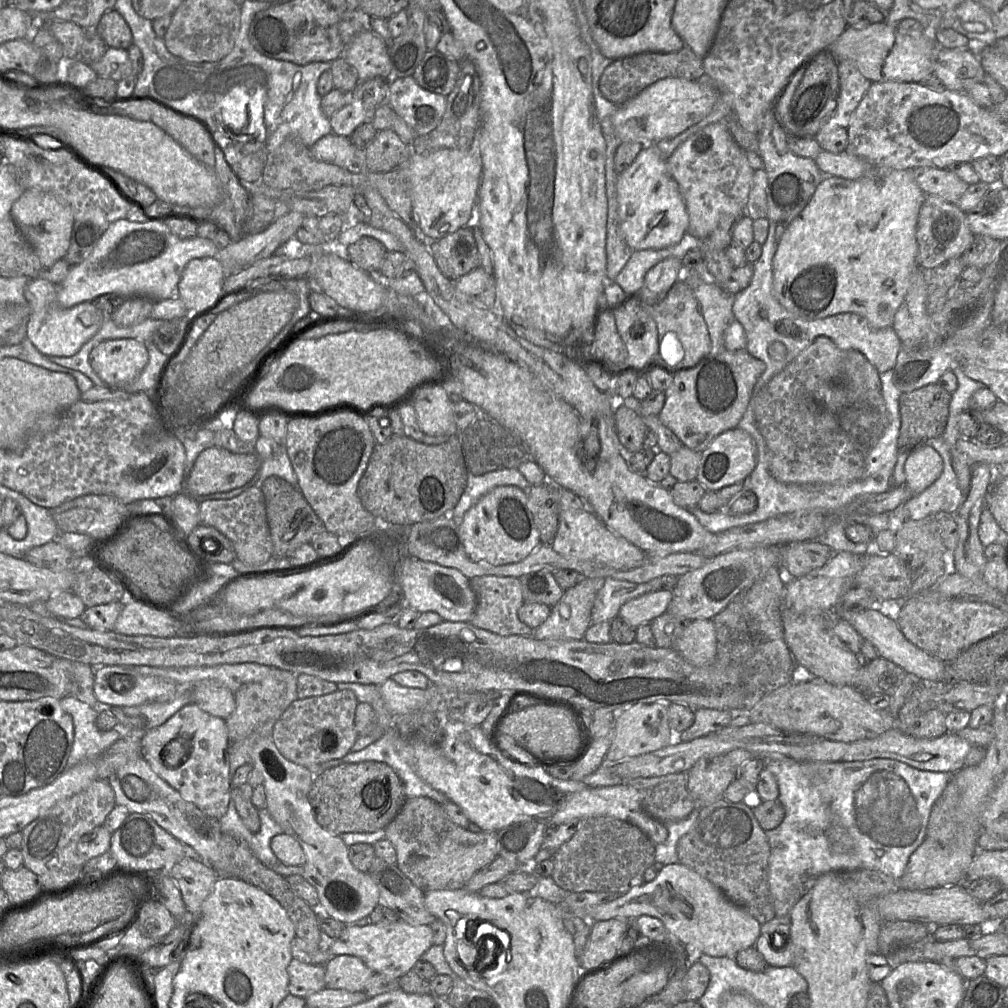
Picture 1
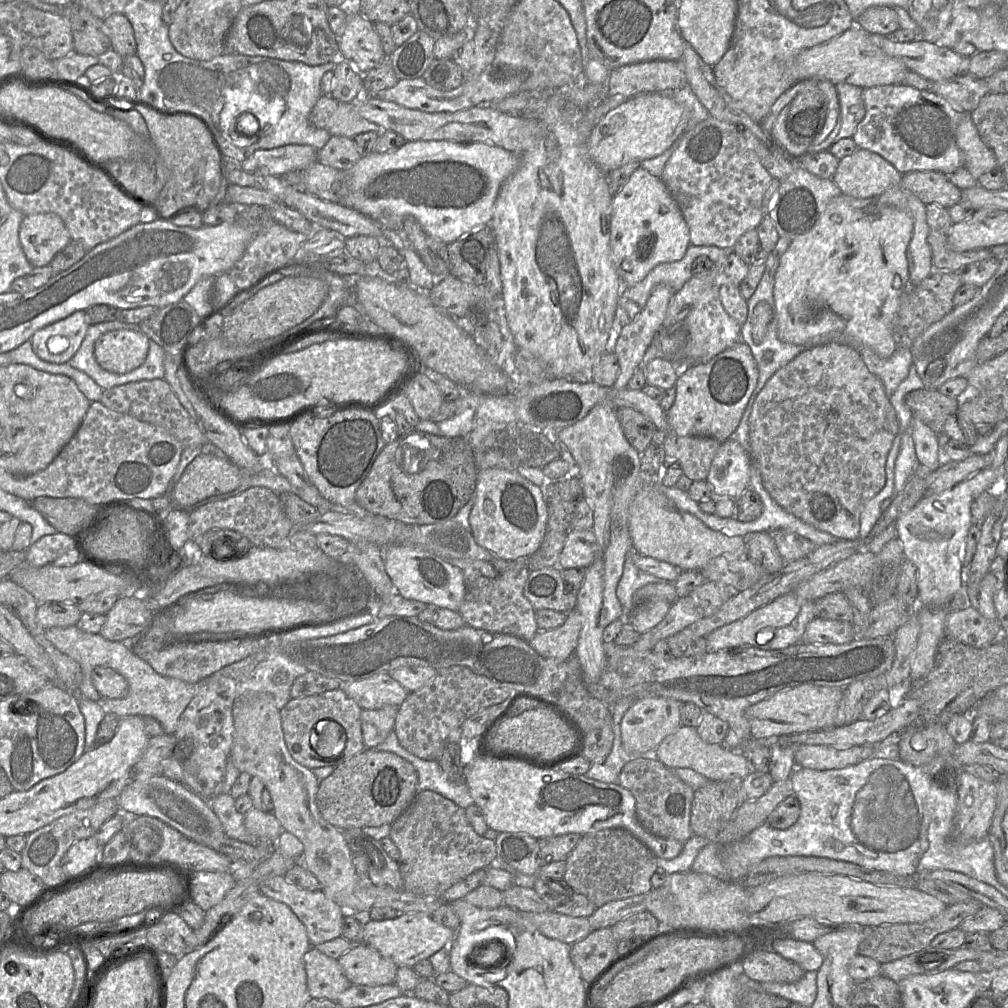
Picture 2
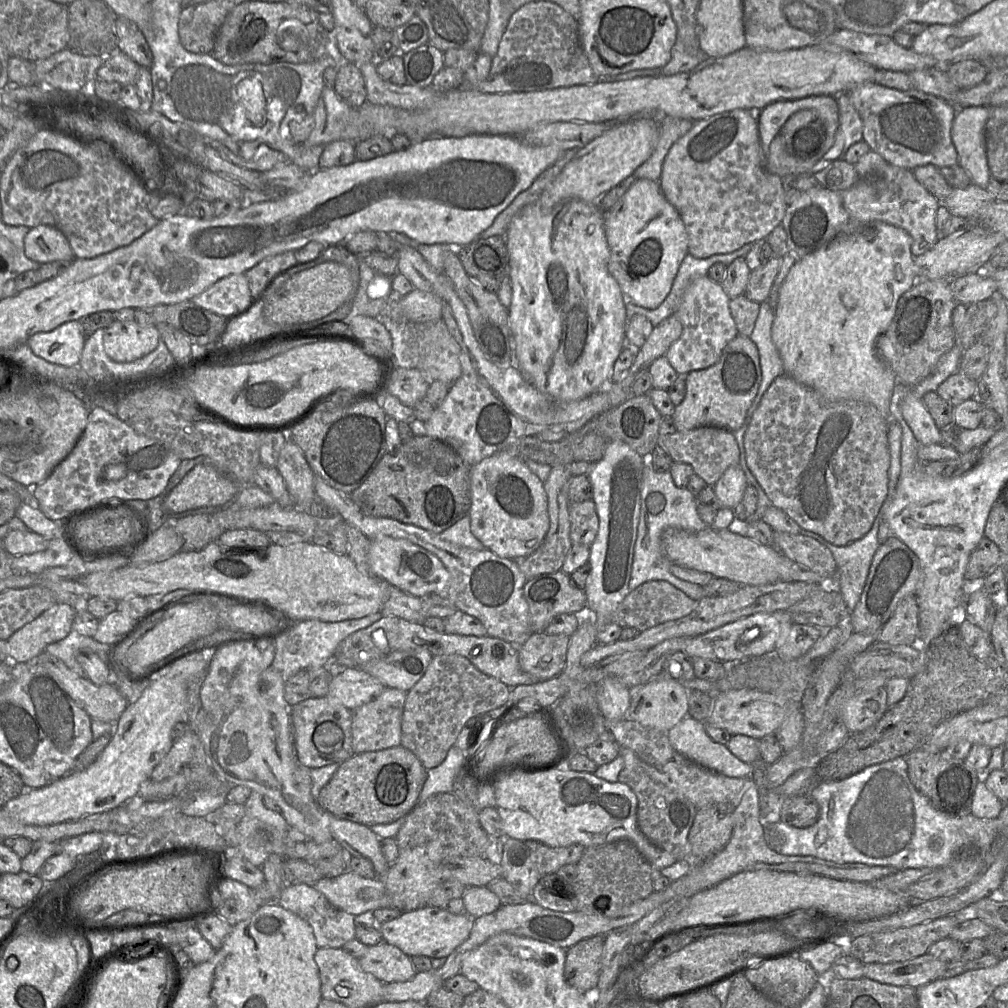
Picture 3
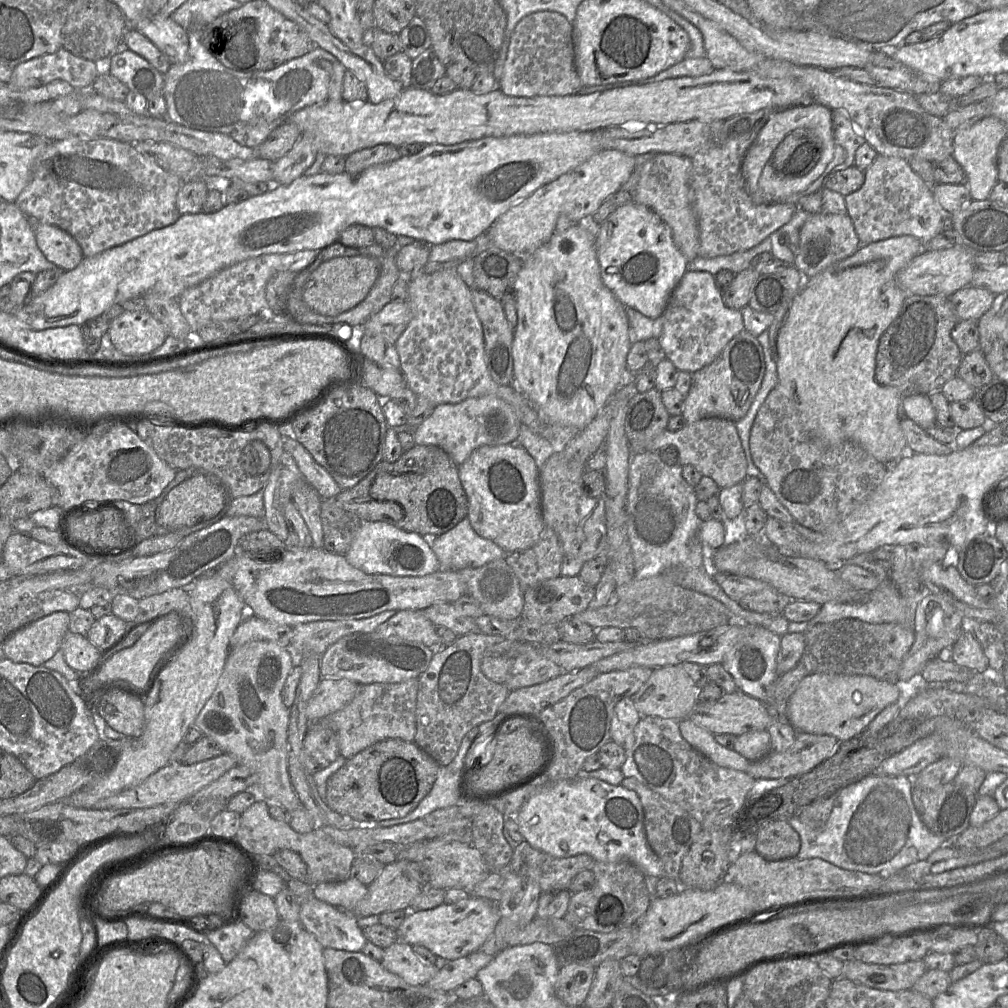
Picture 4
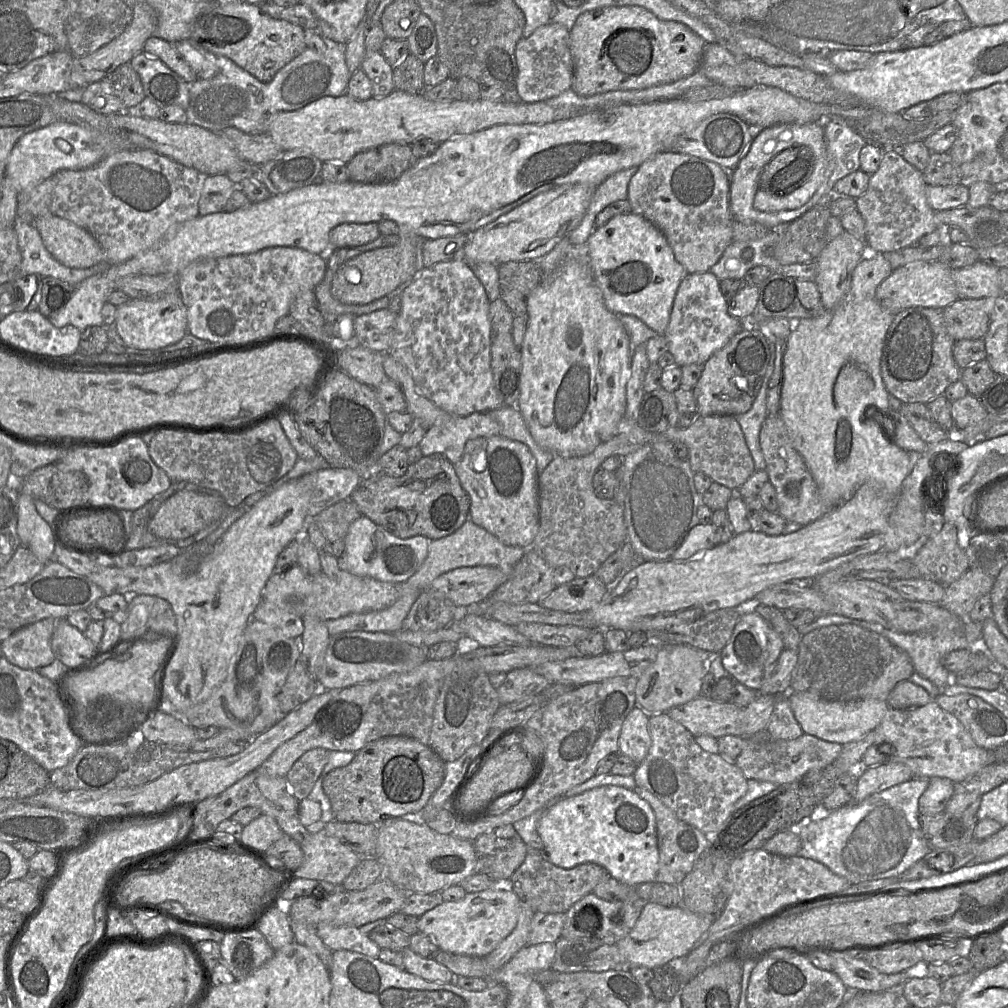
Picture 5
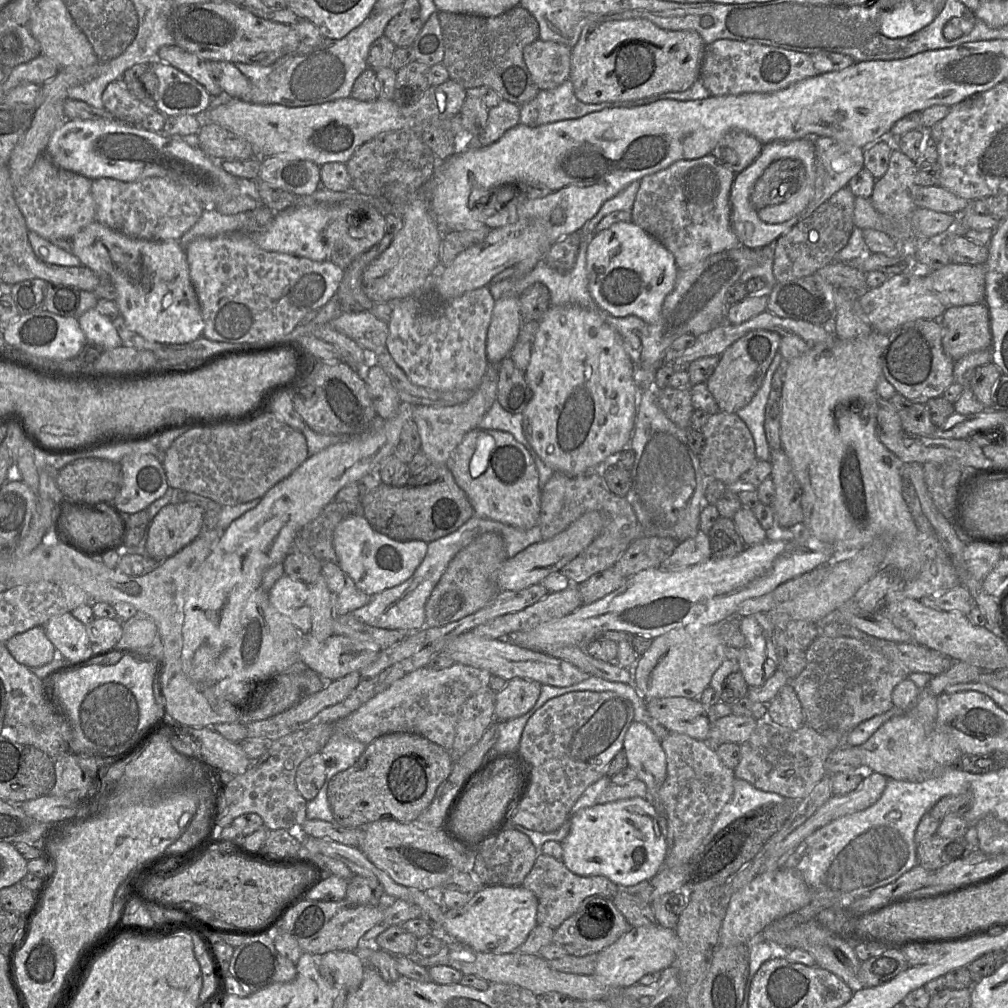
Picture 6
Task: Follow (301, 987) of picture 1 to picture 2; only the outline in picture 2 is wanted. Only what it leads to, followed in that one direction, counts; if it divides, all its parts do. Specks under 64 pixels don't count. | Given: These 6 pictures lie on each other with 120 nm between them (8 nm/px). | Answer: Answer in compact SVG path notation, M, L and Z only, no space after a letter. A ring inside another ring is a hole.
M315 947L304 955L307 987L312 998L336 1001L353 984L344 974L338 959L331 958Z

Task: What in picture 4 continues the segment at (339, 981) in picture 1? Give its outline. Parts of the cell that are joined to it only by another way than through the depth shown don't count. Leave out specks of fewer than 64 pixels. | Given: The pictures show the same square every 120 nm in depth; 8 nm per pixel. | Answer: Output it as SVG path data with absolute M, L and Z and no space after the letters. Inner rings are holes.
M398 941L384 949L382 966L412 986L427 985L438 973L434 964L424 963L413 950L412 945Z

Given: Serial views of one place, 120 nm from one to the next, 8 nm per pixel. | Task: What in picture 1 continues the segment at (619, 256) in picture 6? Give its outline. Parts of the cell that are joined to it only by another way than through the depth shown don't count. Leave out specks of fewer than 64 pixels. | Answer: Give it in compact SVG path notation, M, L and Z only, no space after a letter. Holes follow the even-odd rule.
M647 145L640 150L632 164L618 175L616 197L619 228L632 251L673 246L687 232L688 211L666 162L657 145Z

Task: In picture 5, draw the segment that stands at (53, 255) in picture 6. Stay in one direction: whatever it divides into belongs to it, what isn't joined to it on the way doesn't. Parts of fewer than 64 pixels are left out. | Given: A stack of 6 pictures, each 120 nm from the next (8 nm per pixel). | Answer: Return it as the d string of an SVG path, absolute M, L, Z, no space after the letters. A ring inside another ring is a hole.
M17 216L13 228L22 256L19 275L34 274L40 277L54 277L76 286L86 278L102 273L112 265L100 263L83 269L69 268L56 260L47 250L38 230L30 221Z

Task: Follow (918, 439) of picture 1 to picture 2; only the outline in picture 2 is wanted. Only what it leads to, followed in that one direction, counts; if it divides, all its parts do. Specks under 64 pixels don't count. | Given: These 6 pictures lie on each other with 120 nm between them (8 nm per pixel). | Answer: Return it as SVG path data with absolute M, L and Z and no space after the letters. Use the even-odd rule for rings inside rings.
M918 389L905 395L905 404L912 417L921 420L936 434L943 434L947 418L957 412L956 398L948 397L937 389Z

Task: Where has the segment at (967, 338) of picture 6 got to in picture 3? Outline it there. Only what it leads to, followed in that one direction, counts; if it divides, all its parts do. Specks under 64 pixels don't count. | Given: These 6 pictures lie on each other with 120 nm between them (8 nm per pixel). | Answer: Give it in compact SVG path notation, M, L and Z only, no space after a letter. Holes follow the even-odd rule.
M968 273L950 280L956 303L974 304L985 300L997 291L996 282L986 275Z

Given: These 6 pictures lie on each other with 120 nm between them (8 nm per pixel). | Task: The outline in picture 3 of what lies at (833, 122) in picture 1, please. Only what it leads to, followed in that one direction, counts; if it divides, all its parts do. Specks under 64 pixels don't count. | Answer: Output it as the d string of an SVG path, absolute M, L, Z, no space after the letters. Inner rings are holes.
M848 92L837 96L839 106L839 128L837 129L832 147L811 169L815 173L827 167L831 162L843 159L848 148L863 140L863 120L851 102Z

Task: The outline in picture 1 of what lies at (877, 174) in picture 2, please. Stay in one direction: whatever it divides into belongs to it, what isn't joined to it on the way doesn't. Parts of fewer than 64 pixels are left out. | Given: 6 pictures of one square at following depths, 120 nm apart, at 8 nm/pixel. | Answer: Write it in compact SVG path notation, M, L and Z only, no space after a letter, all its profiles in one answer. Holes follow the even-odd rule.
M822 150L814 159L826 176L855 180L865 176L873 167L869 162L845 152L833 154Z

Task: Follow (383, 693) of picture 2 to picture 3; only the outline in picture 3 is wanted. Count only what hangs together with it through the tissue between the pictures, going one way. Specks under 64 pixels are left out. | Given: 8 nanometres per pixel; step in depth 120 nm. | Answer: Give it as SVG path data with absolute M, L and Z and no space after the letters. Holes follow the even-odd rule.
M343 668L336 673L327 696L354 710L383 692L385 686L361 668Z

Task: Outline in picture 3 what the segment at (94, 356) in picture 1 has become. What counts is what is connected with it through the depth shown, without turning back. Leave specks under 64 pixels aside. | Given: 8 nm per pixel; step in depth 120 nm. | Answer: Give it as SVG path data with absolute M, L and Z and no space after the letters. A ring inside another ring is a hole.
M114 320L105 328L103 346L110 359L125 363L151 353L160 339L160 332L154 325L141 326L135 320Z

